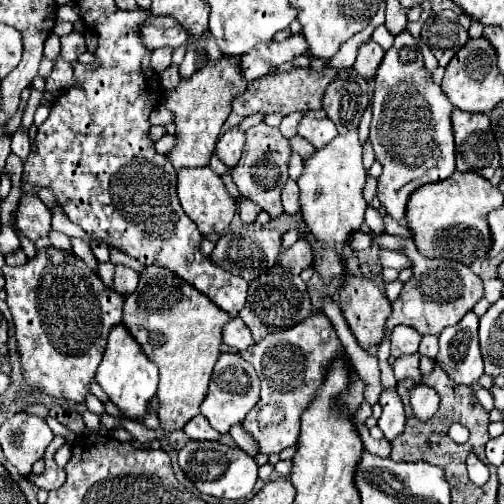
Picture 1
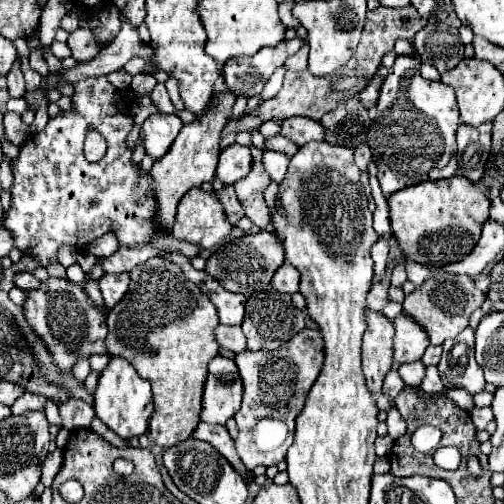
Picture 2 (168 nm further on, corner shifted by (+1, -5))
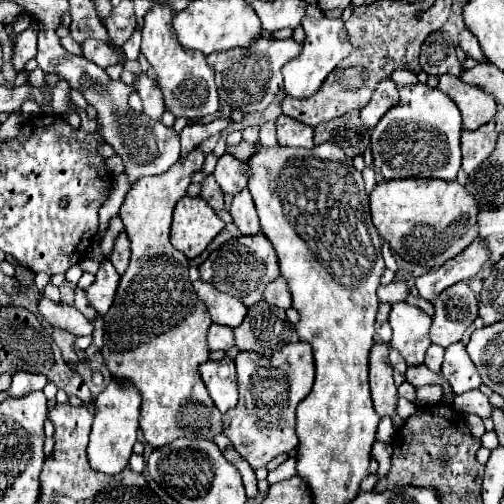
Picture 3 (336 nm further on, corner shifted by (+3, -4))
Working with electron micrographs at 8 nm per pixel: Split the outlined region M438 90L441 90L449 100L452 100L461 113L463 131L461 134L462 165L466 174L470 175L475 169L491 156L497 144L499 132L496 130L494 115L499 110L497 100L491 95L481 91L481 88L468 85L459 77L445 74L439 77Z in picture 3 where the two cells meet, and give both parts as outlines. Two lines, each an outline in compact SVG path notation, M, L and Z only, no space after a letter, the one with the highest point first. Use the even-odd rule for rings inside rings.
M448 74L439 77L437 88L460 110L463 130L478 130L480 126L495 120L499 104L481 88L468 85L459 77Z
M495 120L480 126L478 130L463 130L461 134L462 165L466 174L470 175L475 169L491 156L497 144L499 132Z

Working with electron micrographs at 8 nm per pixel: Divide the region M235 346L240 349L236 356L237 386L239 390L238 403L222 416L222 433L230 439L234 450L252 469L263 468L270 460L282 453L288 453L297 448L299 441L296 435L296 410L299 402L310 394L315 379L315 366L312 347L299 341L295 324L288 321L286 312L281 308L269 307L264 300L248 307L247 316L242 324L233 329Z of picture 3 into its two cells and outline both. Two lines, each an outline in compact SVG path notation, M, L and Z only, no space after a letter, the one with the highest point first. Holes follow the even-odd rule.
M264 300L248 307L247 316L242 324L233 329L233 340L240 351L257 352L261 355L272 355L290 343L299 341L295 324L288 321L286 312L281 308L269 307Z
M304 341L290 343L272 355L261 355L257 352L240 351L236 356L238 403L222 416L222 433L230 439L234 450L252 469L263 468L270 460L282 453L297 448L299 441L296 435L296 410L299 402L310 394L315 379L315 366L312 347Z

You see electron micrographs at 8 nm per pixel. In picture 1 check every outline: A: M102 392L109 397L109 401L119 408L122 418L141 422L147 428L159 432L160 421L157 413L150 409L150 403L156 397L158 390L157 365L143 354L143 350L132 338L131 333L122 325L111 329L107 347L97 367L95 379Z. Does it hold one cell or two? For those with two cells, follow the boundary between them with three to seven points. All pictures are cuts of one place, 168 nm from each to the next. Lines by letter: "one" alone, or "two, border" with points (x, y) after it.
A: one

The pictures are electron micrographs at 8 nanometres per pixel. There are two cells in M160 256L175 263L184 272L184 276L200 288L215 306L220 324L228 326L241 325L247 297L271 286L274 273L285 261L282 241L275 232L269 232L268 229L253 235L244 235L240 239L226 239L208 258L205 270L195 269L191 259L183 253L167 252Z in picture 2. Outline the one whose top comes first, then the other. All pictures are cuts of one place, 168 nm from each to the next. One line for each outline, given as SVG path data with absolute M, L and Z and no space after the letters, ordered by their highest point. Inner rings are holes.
M265 229L253 235L247 234L240 239L226 239L224 243L220 243L217 251L214 251L208 258L205 270L224 289L234 293L243 293L245 297L249 297L271 286L274 273L284 261L282 241L275 235L275 232L272 233Z
M167 252L160 255L170 263L175 263L184 272L184 276L196 284L202 293L212 301L218 312L220 324L228 326L241 325L245 315L247 297L243 293L228 291L208 275L206 270L192 266L191 259L183 253Z

